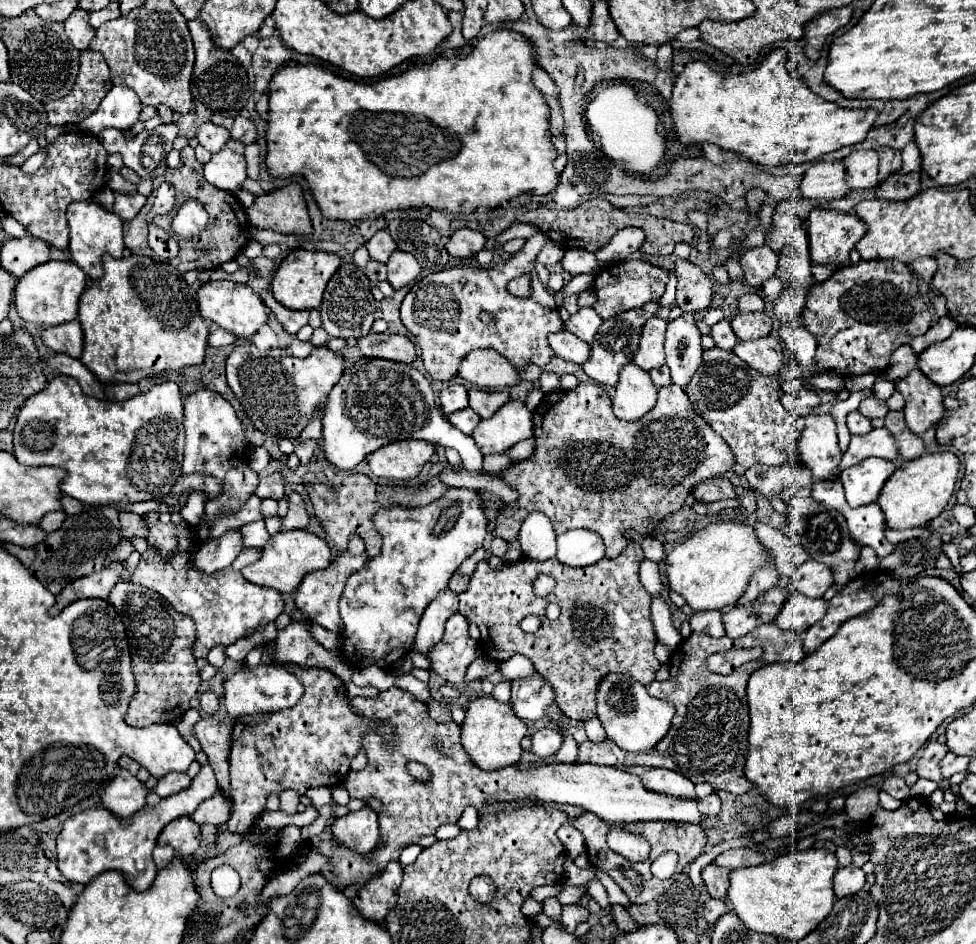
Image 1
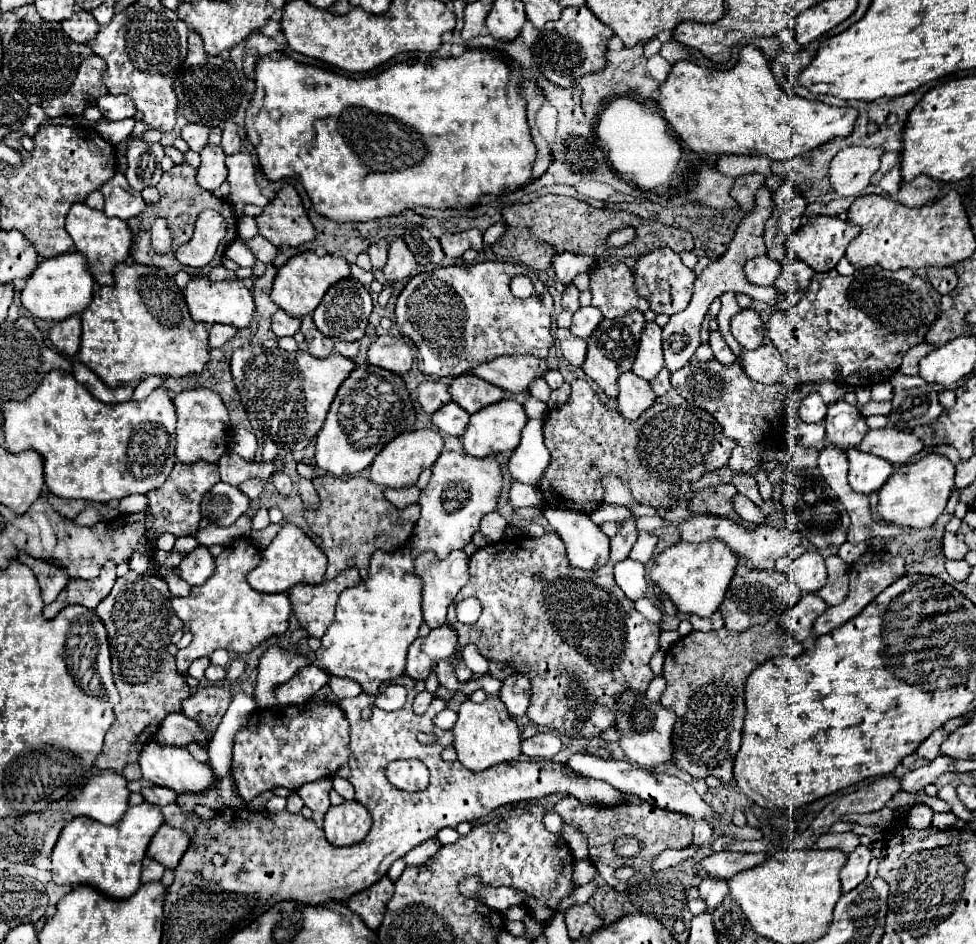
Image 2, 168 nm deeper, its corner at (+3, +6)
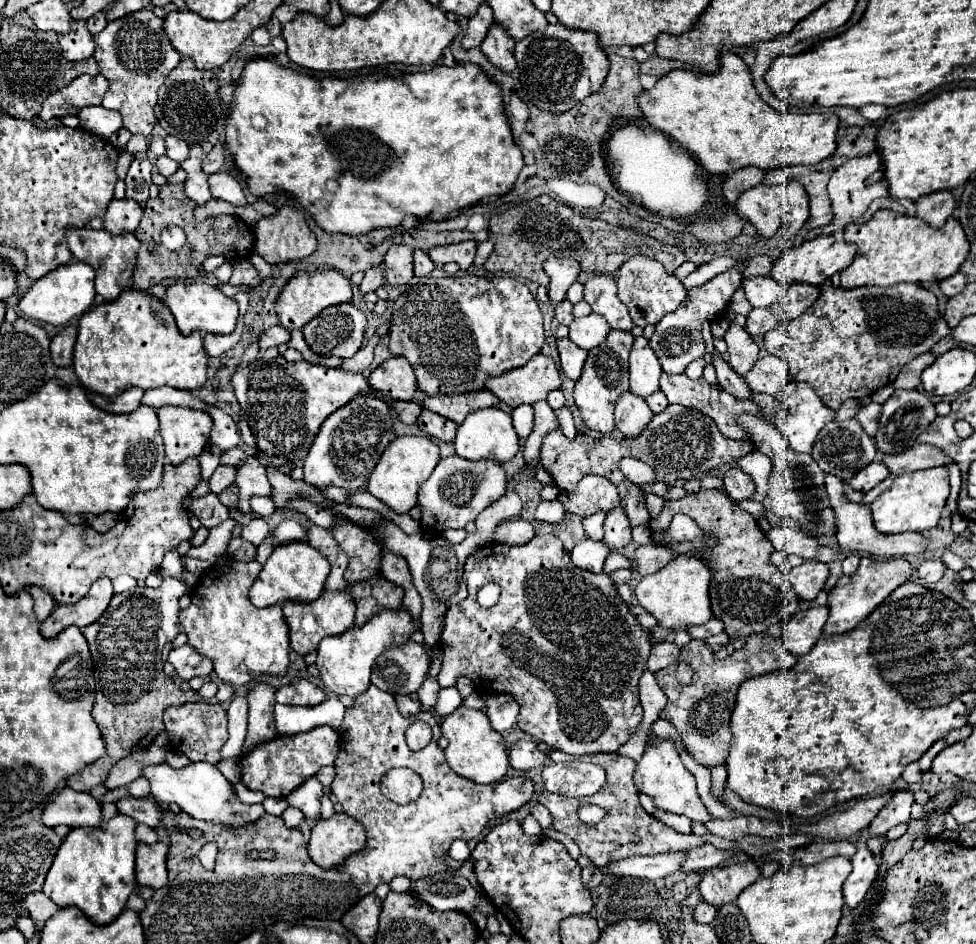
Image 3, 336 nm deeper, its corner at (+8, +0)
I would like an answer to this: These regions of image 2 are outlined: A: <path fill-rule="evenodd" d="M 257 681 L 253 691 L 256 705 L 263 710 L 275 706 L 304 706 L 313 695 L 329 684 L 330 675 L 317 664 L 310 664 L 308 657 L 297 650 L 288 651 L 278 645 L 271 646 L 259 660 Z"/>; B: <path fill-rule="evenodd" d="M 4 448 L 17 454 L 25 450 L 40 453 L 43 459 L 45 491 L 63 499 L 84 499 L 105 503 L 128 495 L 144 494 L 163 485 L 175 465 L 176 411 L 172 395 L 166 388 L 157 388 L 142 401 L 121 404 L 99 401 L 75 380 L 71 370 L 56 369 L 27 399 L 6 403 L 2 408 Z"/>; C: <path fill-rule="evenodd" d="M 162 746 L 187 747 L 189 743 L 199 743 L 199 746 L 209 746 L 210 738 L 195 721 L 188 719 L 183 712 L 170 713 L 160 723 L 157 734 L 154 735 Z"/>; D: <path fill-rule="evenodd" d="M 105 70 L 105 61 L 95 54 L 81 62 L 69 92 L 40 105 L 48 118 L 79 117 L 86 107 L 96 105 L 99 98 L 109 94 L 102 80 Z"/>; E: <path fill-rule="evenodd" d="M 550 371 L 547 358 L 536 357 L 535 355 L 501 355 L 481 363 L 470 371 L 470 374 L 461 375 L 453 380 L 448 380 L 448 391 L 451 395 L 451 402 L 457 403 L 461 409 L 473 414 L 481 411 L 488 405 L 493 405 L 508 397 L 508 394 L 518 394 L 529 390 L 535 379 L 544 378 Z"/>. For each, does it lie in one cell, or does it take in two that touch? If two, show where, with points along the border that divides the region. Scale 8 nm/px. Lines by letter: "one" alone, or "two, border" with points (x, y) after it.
A: two, border (309, 664), (303, 666), (274, 691), (276, 701), (279, 704)
B: one
C: one
D: one
E: two, border (470, 374), (475, 374), (508, 393)

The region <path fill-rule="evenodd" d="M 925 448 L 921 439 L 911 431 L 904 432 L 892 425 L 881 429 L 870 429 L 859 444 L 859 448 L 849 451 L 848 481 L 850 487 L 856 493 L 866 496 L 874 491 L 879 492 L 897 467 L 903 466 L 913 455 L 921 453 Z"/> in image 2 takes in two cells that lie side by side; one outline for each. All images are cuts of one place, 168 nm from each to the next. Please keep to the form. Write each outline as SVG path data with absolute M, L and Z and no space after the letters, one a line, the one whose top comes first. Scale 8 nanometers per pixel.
M888 425L866 432L858 450L882 457L897 468L903 466L913 455L921 453L925 448L921 439L911 431L904 432L899 427Z
M849 451L848 481L850 487L858 494L879 492L887 479L893 475L895 466L882 457L861 452Z

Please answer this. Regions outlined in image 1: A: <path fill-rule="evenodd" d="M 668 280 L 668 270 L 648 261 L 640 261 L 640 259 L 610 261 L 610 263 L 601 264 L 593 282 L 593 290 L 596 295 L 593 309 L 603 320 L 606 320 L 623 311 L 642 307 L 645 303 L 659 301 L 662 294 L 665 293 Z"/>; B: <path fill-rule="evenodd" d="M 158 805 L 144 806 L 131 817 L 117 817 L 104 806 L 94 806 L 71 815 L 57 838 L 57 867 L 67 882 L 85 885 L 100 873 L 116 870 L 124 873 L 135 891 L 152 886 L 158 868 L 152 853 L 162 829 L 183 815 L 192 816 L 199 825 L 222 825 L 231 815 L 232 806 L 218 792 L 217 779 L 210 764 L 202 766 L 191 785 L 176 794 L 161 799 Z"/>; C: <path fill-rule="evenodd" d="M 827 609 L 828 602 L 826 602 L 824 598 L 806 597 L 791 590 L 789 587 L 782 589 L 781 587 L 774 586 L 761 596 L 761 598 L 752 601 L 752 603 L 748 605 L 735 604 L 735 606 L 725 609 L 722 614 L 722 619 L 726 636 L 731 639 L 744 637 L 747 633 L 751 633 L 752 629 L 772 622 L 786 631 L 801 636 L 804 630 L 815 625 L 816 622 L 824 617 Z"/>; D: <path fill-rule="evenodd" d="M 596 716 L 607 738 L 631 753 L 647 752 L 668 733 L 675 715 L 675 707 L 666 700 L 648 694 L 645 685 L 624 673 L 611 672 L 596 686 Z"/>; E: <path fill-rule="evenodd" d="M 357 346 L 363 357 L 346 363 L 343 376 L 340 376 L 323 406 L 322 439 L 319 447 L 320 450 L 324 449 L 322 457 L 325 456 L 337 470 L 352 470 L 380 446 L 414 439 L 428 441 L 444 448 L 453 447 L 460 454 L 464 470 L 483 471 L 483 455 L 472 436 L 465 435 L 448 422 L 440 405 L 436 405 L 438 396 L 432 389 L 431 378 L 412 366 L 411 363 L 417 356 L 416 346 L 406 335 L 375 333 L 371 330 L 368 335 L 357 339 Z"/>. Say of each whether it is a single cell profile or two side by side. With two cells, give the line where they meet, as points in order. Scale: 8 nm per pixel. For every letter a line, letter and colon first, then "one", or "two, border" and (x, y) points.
A: one
B: two, border (217, 792), (206, 798), (191, 815)
C: two, border (791, 590), (779, 607), (775, 619), (772, 621)
D: one
E: two, border (363, 357), (388, 358), (410, 364)

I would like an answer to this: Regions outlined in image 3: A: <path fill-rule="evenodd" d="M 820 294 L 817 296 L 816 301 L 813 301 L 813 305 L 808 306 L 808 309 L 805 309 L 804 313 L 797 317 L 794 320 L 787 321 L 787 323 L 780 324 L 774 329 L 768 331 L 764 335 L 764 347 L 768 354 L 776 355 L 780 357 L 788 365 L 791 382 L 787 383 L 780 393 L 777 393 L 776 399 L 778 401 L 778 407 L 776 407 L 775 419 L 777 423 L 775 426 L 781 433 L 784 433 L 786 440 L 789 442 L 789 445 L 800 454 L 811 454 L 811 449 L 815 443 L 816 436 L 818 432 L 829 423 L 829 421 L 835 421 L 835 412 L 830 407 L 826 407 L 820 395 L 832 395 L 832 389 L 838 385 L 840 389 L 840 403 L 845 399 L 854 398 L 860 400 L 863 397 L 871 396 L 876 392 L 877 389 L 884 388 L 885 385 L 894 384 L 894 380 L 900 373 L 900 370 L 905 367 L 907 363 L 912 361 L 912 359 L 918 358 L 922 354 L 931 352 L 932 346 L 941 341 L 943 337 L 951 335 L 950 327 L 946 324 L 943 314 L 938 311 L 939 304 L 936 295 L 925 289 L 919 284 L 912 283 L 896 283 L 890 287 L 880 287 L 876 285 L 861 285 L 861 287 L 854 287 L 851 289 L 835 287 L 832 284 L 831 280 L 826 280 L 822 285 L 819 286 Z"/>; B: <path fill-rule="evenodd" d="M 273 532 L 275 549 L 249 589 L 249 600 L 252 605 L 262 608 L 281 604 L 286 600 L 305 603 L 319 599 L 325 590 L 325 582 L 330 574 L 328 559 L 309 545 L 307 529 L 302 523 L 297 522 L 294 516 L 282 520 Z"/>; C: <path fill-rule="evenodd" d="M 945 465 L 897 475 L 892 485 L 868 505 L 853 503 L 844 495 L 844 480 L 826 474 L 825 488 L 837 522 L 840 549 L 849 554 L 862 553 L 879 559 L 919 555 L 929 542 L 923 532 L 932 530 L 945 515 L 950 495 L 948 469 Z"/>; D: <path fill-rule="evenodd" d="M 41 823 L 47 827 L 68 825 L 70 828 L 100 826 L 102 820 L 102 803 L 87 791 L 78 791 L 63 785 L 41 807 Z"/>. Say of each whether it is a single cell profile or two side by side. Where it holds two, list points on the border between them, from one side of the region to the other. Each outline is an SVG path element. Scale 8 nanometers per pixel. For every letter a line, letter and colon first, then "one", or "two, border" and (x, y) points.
A: two, border (791, 381), (806, 383), (819, 397)
B: two, border (306, 542), (292, 540), (275, 546)
C: two, border (869, 506), (872, 523), (881, 532), (916, 531), (922, 533)
D: one

